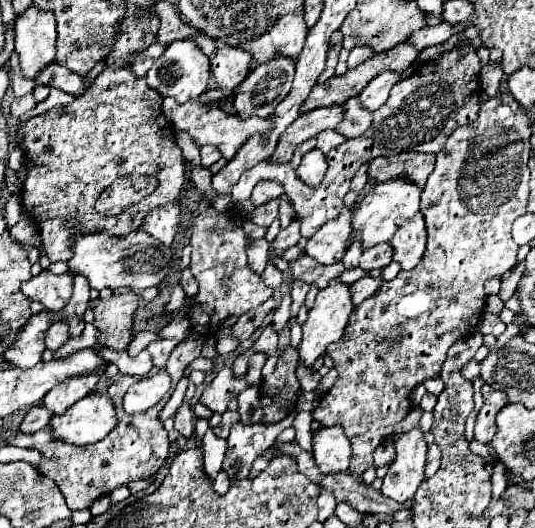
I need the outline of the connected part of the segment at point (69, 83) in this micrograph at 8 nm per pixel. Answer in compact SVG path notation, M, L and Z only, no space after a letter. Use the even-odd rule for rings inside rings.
M54 63L48 65L48 69L44 69L44 73L40 73L40 77L36 77L36 83L48 85L48 87L56 87L68 95L82 95L88 85L86 79L82 75L76 75L64 67L58 67Z

